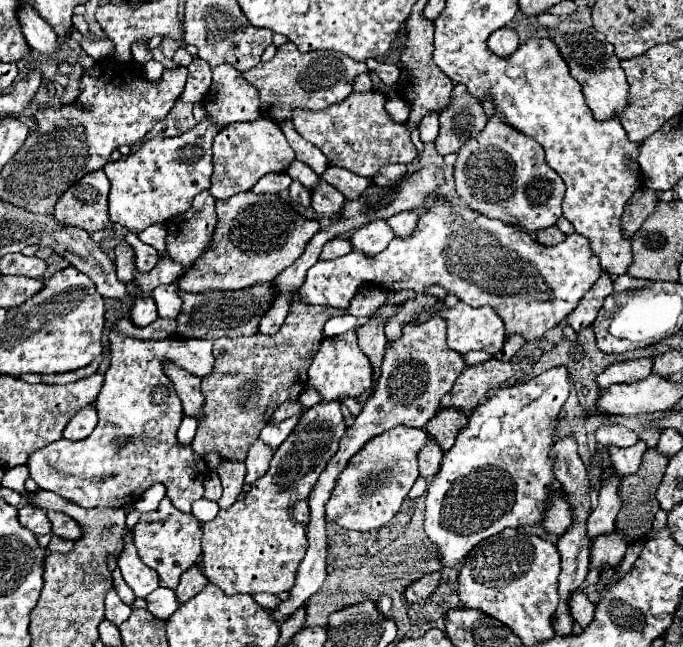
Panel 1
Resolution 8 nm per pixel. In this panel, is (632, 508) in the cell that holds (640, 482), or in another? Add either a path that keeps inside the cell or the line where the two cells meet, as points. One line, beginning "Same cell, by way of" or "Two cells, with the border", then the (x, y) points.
Same cell, by way of (638, 496)

